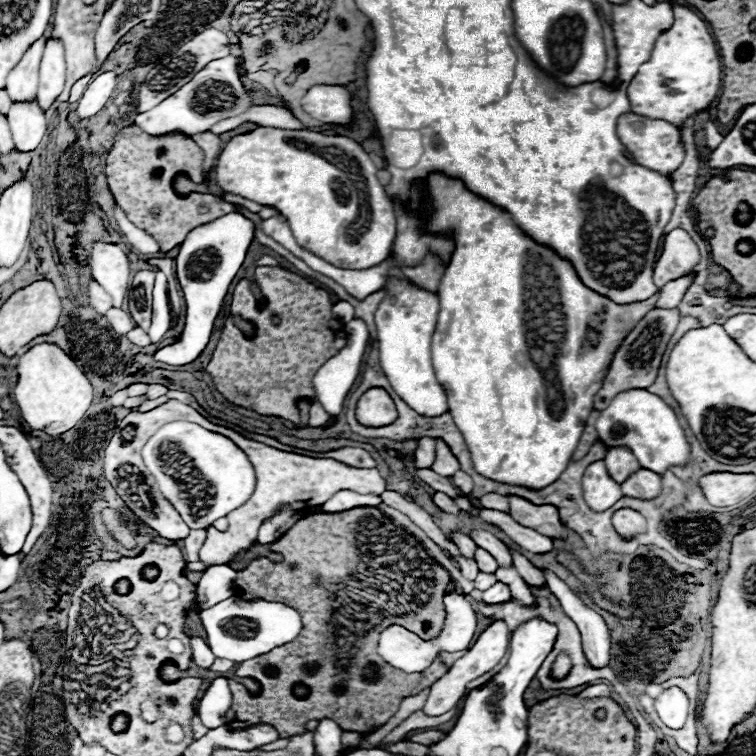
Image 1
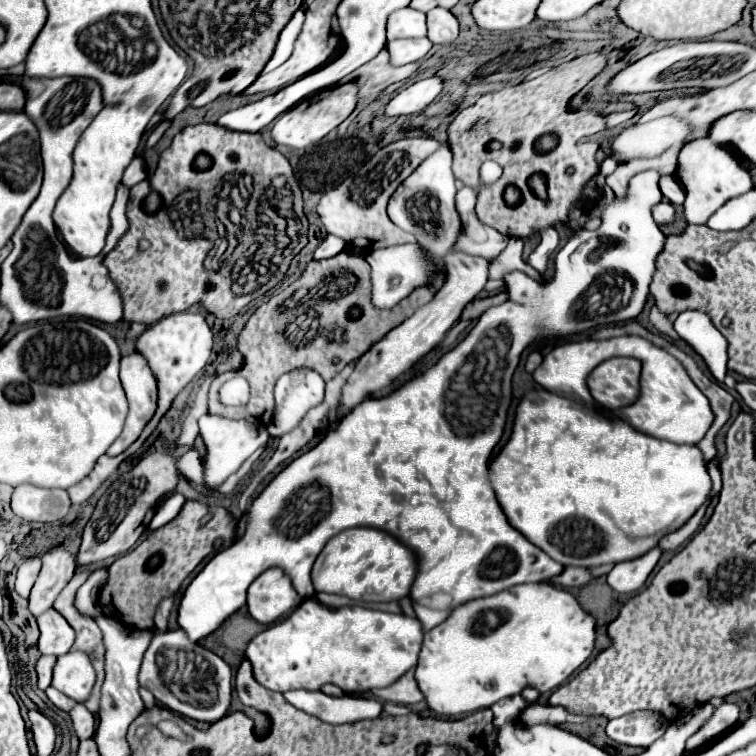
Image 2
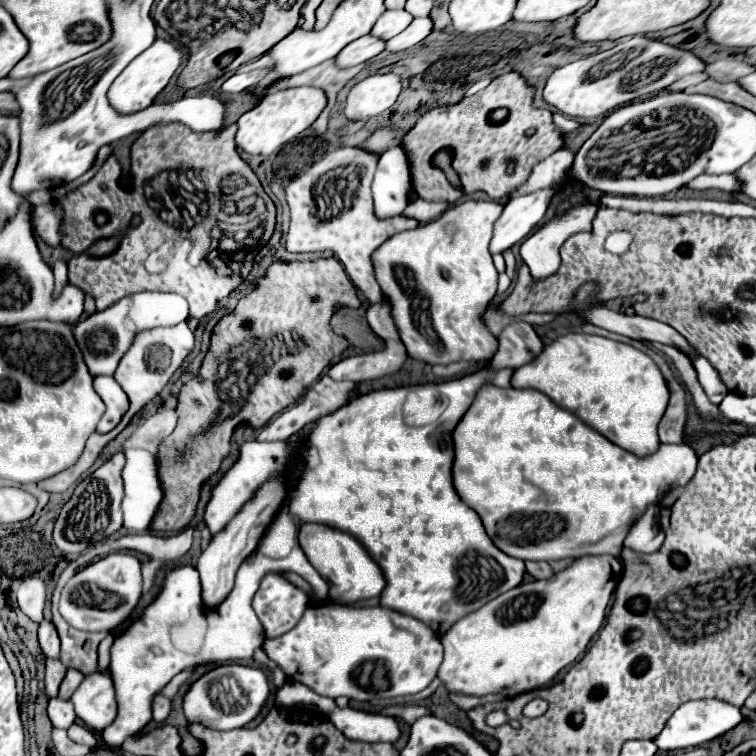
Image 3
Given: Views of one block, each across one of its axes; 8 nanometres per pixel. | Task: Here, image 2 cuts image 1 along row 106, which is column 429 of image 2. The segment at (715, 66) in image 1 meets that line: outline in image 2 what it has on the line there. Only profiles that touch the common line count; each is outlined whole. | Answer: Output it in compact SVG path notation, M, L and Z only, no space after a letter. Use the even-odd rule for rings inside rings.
M546 582L520 584L494 596L484 596L458 606L446 622L426 632L416 666L416 682L430 710L442 716L460 718L458 714L490 708L494 702L520 694L524 688L536 688L540 694L556 690L592 656L594 644L596 620L582 610L568 590Z

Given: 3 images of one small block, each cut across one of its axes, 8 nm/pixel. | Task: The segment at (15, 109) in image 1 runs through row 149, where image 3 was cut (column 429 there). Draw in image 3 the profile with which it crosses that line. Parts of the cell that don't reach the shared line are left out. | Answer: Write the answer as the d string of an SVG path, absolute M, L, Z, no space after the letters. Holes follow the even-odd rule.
M430 16L414 18L414 22L404 32L400 32L398 36L388 40L388 48L386 50L390 50L390 52L408 50L408 48L424 42L432 32L434 32L434 22L432 22Z

